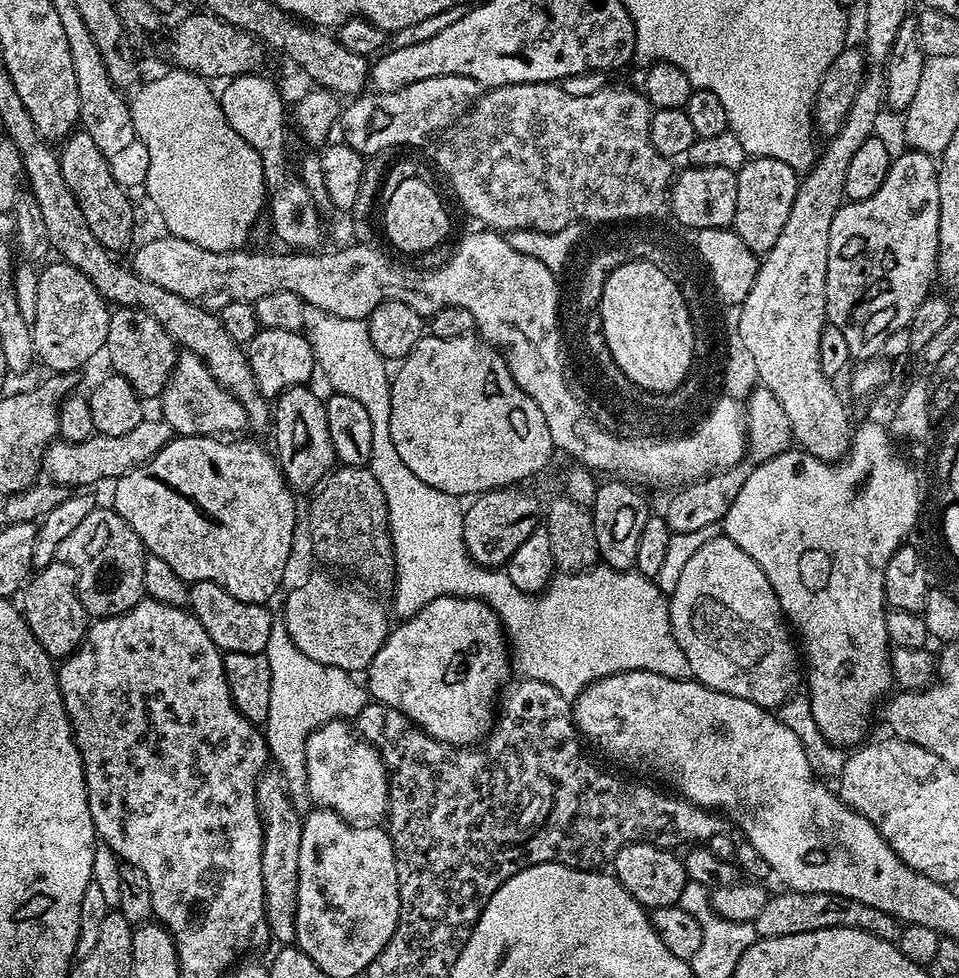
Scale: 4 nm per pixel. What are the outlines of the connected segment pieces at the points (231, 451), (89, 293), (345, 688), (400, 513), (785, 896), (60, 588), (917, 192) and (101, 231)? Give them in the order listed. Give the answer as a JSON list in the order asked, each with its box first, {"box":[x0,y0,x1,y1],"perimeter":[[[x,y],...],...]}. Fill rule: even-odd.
[{"box":[111,436,296,604],"perimeter":[[[176,436],[173,438],[161,452],[154,454],[142,466],[130,470],[126,475],[119,477],[115,481],[116,489],[112,492],[111,507],[115,508],[116,513],[122,517],[138,534],[138,538],[144,543],[145,549],[151,555],[162,558],[178,573],[178,578],[187,580],[209,580],[218,582],[234,598],[242,602],[251,604],[269,603],[268,599],[280,588],[280,583],[284,580],[284,571],[288,568],[288,559],[292,556],[292,543],[296,540],[296,500],[291,488],[288,487],[288,481],[284,478],[284,473],[280,471],[277,457],[271,451],[268,452],[256,440],[244,440],[248,438],[232,438],[227,444],[227,439],[214,436]]]},{"box":[30,262,109,373],"perimeter":[[[63,262],[43,265],[40,277],[36,280],[36,313],[30,316],[31,332],[33,336],[33,350],[35,359],[48,367],[49,373],[74,372],[79,373],[83,364],[88,364],[96,355],[105,351],[108,342],[109,305],[104,297],[98,294],[96,287],[74,266]]]},{"box":[262,619,370,817],"perimeter":[[[283,619],[272,621],[270,642],[266,642],[264,657],[270,662],[270,714],[262,725],[268,741],[268,755],[284,780],[289,800],[298,815],[305,817],[313,811],[310,786],[306,780],[306,744],[316,730],[332,720],[354,718],[370,702],[370,697],[359,679],[340,668],[314,662],[306,658],[290,638]]]},{"box":[303,304,689,702],"perimeter":[[[310,304],[304,309],[303,333],[316,356],[319,371],[324,371],[328,379],[329,389],[362,402],[362,406],[366,406],[366,414],[370,414],[373,439],[367,468],[374,474],[378,486],[382,486],[382,494],[386,498],[388,529],[392,535],[392,549],[396,559],[396,582],[391,593],[393,613],[396,611],[400,618],[414,616],[439,596],[481,600],[493,608],[500,619],[510,645],[515,671],[520,672],[519,675],[525,680],[537,680],[546,682],[546,686],[554,686],[554,690],[558,690],[558,694],[569,702],[575,701],[589,684],[619,672],[653,672],[665,676],[667,680],[689,679],[686,654],[672,633],[669,597],[660,591],[655,579],[635,570],[618,572],[607,566],[597,566],[589,572],[579,572],[576,576],[553,575],[543,592],[528,596],[510,582],[507,571],[482,568],[475,564],[468,557],[466,542],[462,538],[464,508],[461,501],[442,490],[434,490],[434,486],[426,486],[426,482],[422,482],[422,478],[418,478],[418,474],[414,474],[414,470],[402,462],[394,446],[394,438],[390,438],[390,368],[378,350],[374,350],[374,342],[370,342],[368,321],[338,318]]]},{"box":[755,890,901,942],"perimeter":[[[780,890],[777,894],[769,895],[766,902],[766,910],[758,914],[755,920],[757,937],[766,940],[782,940],[790,934],[806,934],[807,932],[827,932],[829,930],[843,930],[845,932],[865,932],[870,934],[874,940],[886,940],[894,942],[900,936],[901,921],[896,917],[878,910],[874,906],[866,906],[866,902],[858,902],[854,898],[839,896],[833,892],[794,892],[791,890]]]},{"box":[22,560,90,658],"perimeter":[[[53,560],[45,568],[39,569],[29,579],[23,589],[24,604],[22,611],[24,621],[30,626],[36,643],[46,650],[46,654],[53,658],[67,658],[79,648],[88,634],[90,617],[82,606],[76,589],[76,572],[69,564],[60,560]]]},{"box":[824,150,940,362],"perimeter":[[[904,150],[901,156],[897,155],[893,159],[892,164],[888,167],[886,178],[882,181],[882,186],[878,190],[874,190],[874,194],[870,194],[870,198],[841,203],[840,209],[834,214],[834,222],[830,222],[830,236],[828,238],[828,249],[826,250],[824,310],[827,323],[834,325],[838,330],[842,330],[842,335],[846,338],[849,357],[853,361],[859,362],[879,357],[882,350],[882,342],[886,342],[886,338],[890,338],[890,334],[907,328],[908,323],[914,318],[914,310],[918,310],[920,303],[930,295],[931,288],[928,287],[934,284],[936,254],[938,250],[938,214],[940,213],[940,203],[938,202],[937,167],[937,161],[928,154]]]},{"box":[58,130,136,254],"perimeter":[[[83,130],[73,131],[59,145],[58,155],[62,178],[66,178],[70,194],[74,194],[82,214],[86,214],[86,226],[94,230],[94,238],[98,238],[98,242],[102,242],[102,246],[113,254],[120,254],[123,248],[131,249],[136,216],[128,201],[129,193],[118,182],[114,182],[114,174],[110,174],[110,166],[106,166],[106,158],[102,158],[102,150],[98,150],[94,138],[90,138],[90,134]]]}]

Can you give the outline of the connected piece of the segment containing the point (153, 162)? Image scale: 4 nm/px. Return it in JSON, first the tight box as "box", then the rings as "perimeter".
{"box":[130,70,266,252],"perimeter":[[[171,70],[165,76],[160,76],[157,80],[152,80],[148,85],[145,83],[143,87],[135,93],[136,97],[131,97],[130,107],[132,110],[132,121],[136,127],[136,134],[146,146],[146,150],[150,154],[150,170],[148,171],[148,183],[146,185],[146,193],[152,199],[154,207],[160,211],[160,216],[164,219],[164,224],[169,233],[178,238],[182,238],[186,242],[194,242],[198,246],[202,246],[206,250],[214,250],[215,252],[234,252],[245,247],[244,244],[248,240],[248,231],[252,228],[252,223],[256,220],[256,215],[260,212],[260,207],[266,204],[266,189],[264,186],[264,170],[260,156],[249,146],[243,138],[240,137],[235,130],[226,122],[226,118],[220,109],[220,102],[217,93],[212,92],[212,88],[207,79],[196,75],[195,72],[186,72],[183,70]]]}

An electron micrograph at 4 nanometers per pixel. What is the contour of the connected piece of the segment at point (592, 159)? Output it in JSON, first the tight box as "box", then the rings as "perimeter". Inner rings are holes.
{"box":[435,83,674,234],"perimeter":[[[559,83],[550,84],[507,84],[501,88],[489,88],[460,119],[443,133],[441,143],[435,145],[440,160],[435,164],[439,171],[444,171],[446,179],[452,183],[460,204],[476,220],[481,220],[483,227],[501,234],[532,229],[538,232],[556,232],[571,224],[587,222],[592,224],[620,224],[627,216],[634,222],[641,221],[641,213],[665,210],[668,194],[674,179],[673,161],[667,156],[658,154],[650,146],[650,118],[654,111],[643,91],[632,88],[600,88],[597,92],[588,92],[585,96],[575,96],[567,92],[567,87]]]}

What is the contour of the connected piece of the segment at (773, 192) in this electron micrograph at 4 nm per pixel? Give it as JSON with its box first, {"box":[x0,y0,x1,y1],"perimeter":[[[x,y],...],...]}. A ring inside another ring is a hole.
{"box":[732,156,798,252],"perimeter":[[[754,156],[745,159],[735,173],[738,198],[732,228],[751,252],[769,252],[774,242],[778,242],[778,234],[782,234],[782,226],[786,226],[786,218],[790,216],[790,206],[794,204],[798,187],[797,171],[776,158]]]}

